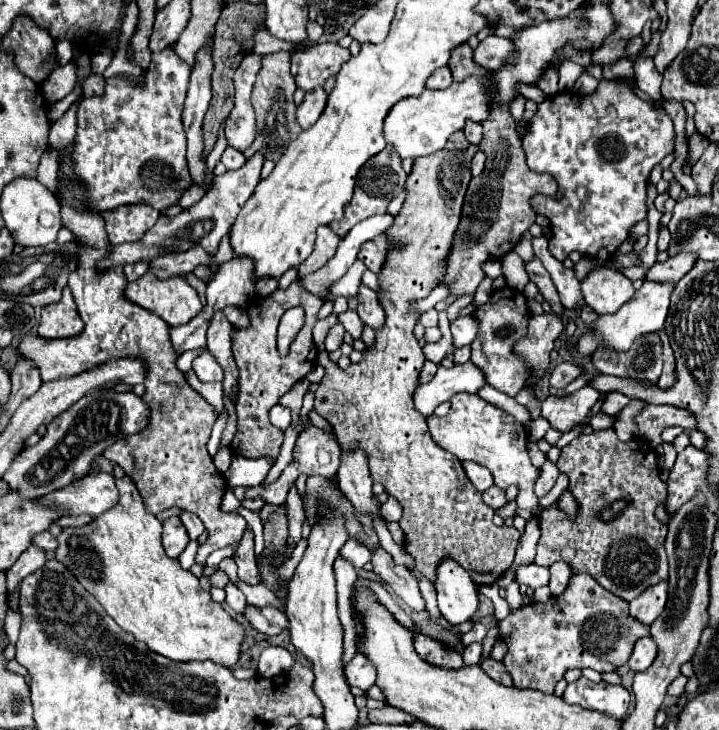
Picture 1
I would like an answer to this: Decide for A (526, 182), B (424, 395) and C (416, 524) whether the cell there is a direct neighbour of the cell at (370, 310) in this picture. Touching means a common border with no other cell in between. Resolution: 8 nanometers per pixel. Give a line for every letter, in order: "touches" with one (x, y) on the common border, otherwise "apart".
A: apart
B: apart
C: touches (383, 311)

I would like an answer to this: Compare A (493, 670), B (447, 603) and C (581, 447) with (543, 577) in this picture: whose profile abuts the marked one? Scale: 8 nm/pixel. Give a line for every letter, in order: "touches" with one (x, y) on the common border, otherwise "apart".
A: apart
B: apart
C: touches (541, 565)

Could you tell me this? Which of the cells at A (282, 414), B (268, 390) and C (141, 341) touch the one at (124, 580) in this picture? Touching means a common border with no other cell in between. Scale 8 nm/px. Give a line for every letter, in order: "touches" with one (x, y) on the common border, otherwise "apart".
A: apart
B: apart
C: touches (140, 496)

